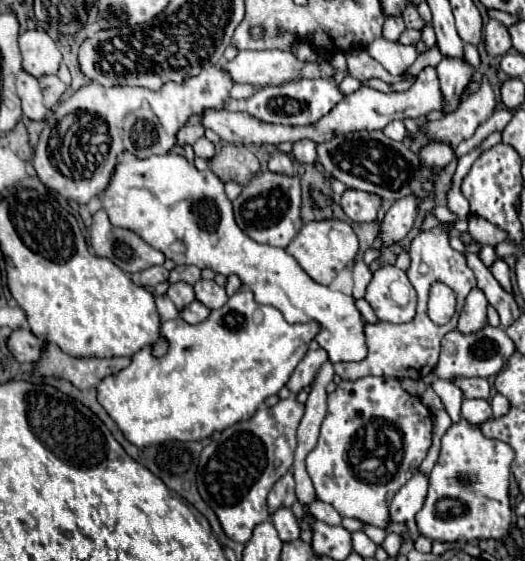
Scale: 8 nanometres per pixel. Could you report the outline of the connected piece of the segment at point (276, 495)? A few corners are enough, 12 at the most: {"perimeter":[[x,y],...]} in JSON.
{"perimeter":[[281,476],[267,498],[269,512],[297,500],[293,476]]}

